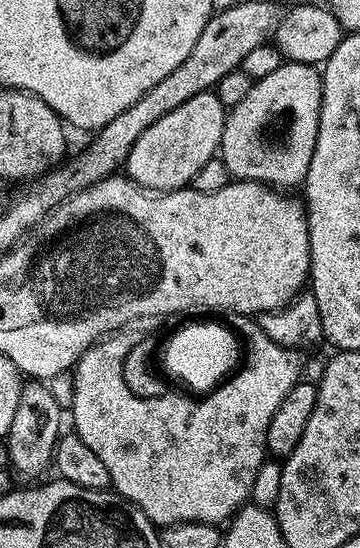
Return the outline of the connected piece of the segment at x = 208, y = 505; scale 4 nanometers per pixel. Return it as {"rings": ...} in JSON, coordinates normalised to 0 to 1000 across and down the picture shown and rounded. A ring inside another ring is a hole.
{"rings":[[[619,571],[608,578],[608,593],[614,600],[628,600],[642,611],[653,626],[653,659],[633,668],[631,679],[619,684],[617,677],[519,677],[519,619],[486,619],[486,589],[456,593],[436,582],[406,582],[389,589],[372,591],[367,597],[350,599],[344,604],[317,604],[300,615],[283,615],[278,622],[267,622],[247,639],[214,659],[211,666],[197,675],[197,690],[203,688],[203,776],[200,788],[219,794],[219,801],[231,801],[231,808],[242,808],[242,816],[253,816],[253,823],[264,823],[264,830],[275,830],[281,843],[297,850],[297,867],[308,867],[308,887],[322,898],[333,900],[350,914],[364,916],[375,925],[386,925],[386,932],[397,932],[397,940],[408,940],[408,947],[422,951],[428,960],[467,962],[472,958],[506,958],[514,951],[539,951],[542,954],[575,954],[578,958],[611,960],[617,954],[633,953],[636,945],[683,920],[700,903],[700,883],[708,881],[711,863],[719,859],[728,847],[742,839],[742,779],[753,779],[753,761],[764,757],[764,750],[775,750],[775,735],[786,735],[786,728],[797,728],[797,721],[825,703],[828,695],[839,693],[836,681],[836,644],[819,637],[800,637],[775,626],[764,626],[764,619],[742,619],[742,611],[731,611],[731,604],[714,595],[711,584],[700,577],[675,571]]]}

